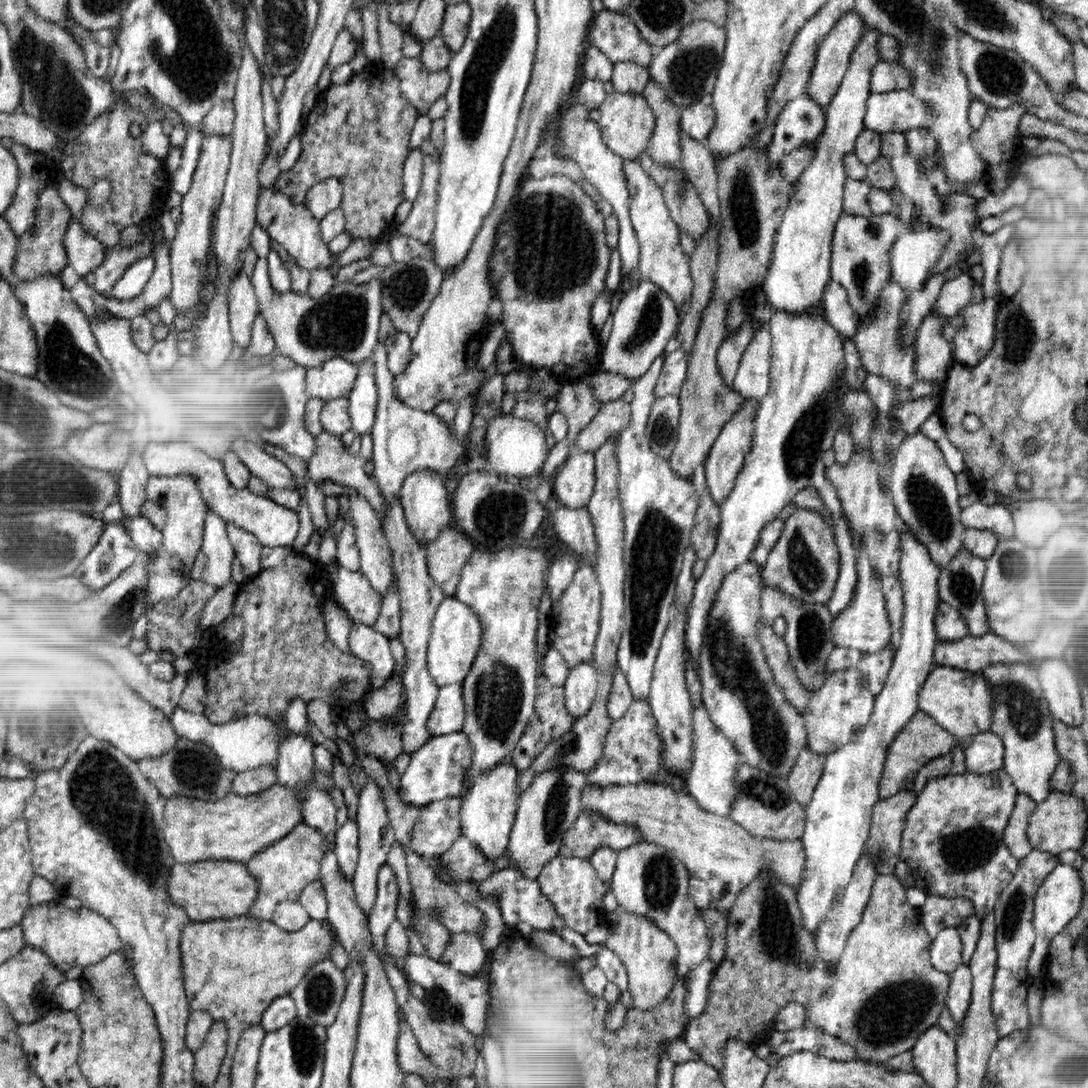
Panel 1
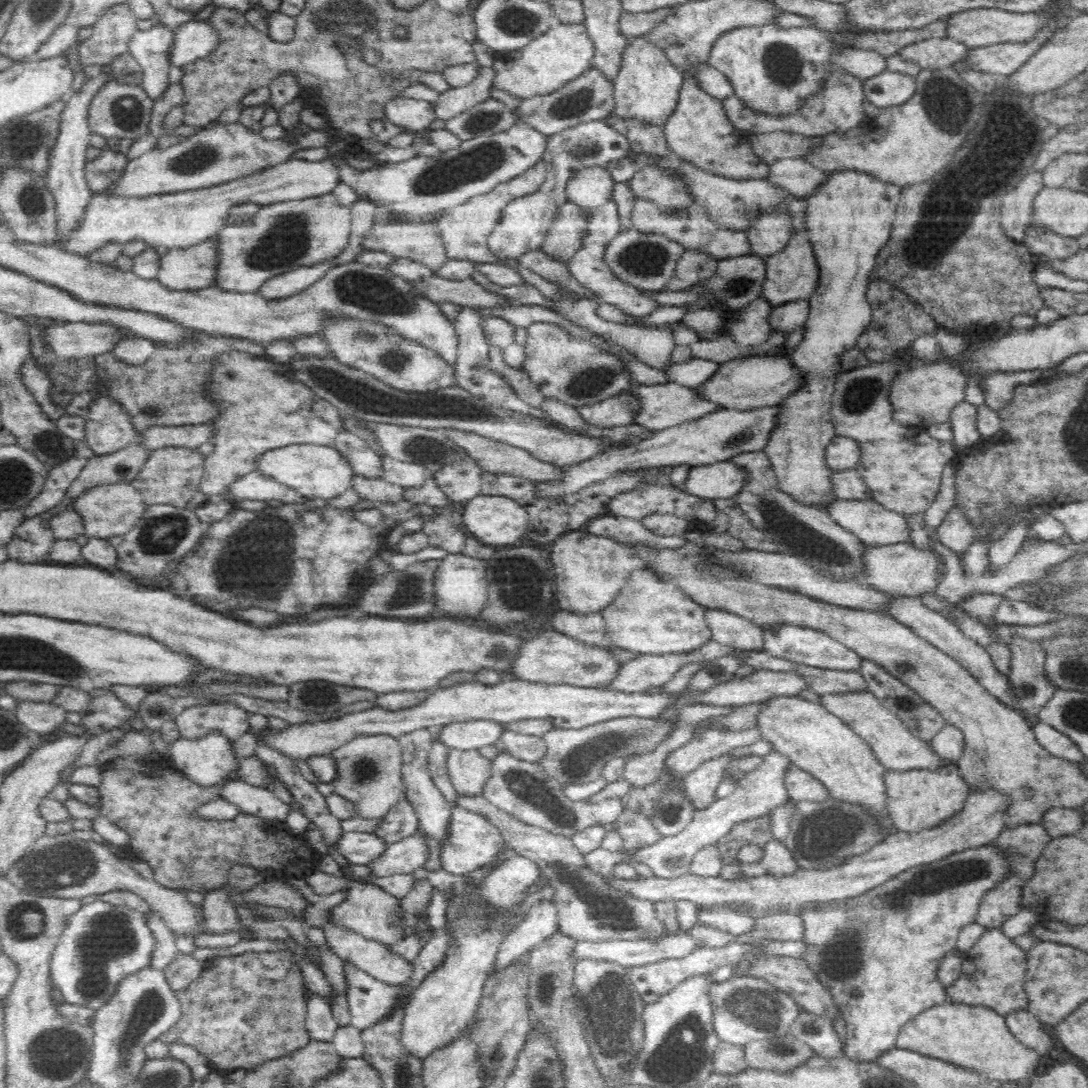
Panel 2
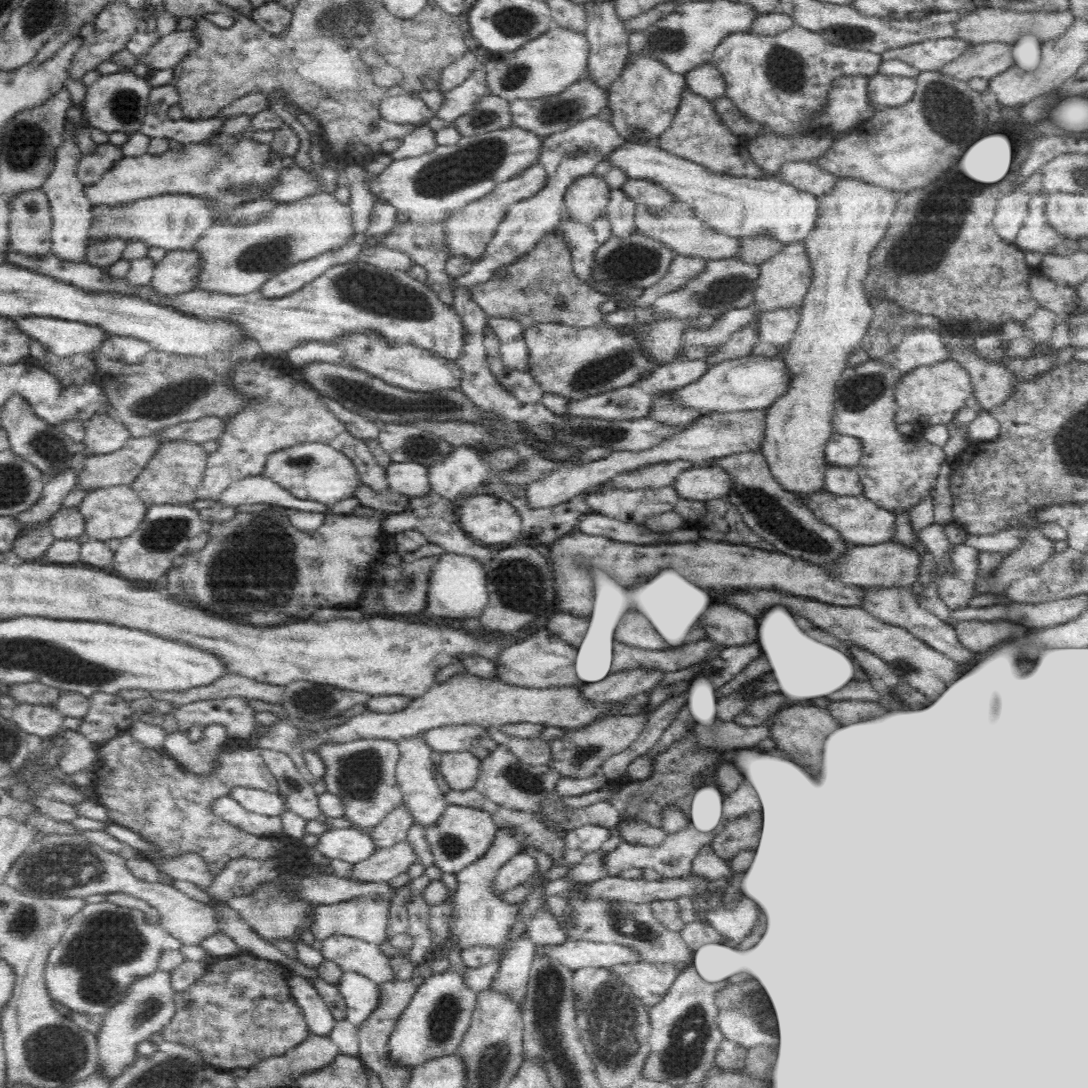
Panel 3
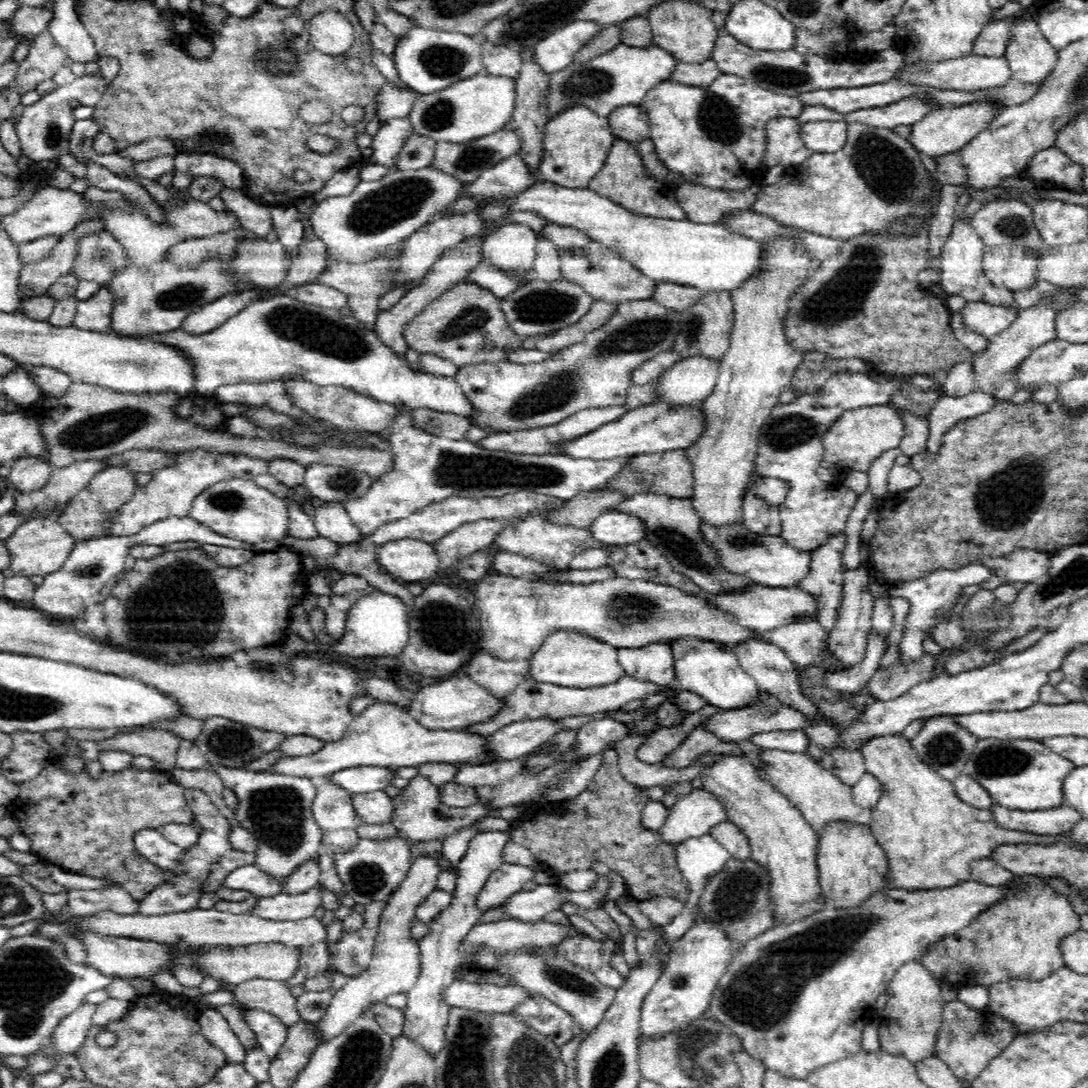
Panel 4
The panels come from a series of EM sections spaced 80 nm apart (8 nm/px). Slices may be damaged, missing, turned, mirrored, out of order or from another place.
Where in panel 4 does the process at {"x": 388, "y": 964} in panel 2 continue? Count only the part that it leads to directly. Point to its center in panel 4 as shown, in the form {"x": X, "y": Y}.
{"x": 272, "y": 996}

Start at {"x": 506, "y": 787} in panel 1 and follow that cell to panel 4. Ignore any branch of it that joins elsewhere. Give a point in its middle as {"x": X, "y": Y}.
{"x": 764, "y": 610}

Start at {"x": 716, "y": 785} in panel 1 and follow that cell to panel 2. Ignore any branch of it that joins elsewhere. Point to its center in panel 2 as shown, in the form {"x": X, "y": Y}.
{"x": 793, "y": 316}

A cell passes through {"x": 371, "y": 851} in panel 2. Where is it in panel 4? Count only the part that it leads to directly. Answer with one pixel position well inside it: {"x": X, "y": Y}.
{"x": 249, "y": 879}

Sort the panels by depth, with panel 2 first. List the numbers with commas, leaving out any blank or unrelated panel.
2, 3, 4, 1

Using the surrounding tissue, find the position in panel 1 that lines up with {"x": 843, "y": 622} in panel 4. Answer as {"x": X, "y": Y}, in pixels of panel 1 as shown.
{"x": 462, "y": 913}

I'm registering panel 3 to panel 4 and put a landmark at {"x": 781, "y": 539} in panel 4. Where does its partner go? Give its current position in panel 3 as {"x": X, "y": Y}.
{"x": 856, "y": 495}

